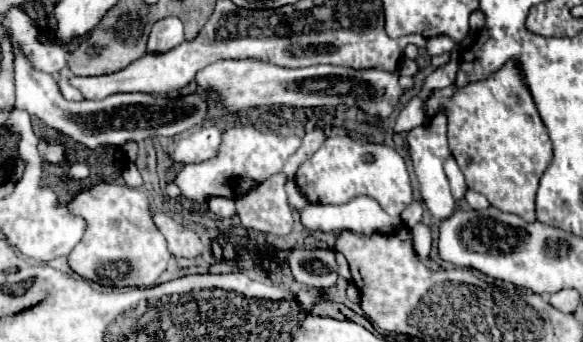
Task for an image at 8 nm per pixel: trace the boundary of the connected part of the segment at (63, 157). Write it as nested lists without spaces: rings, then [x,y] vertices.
[[[39,139],[39,151],[41,157],[51,165],[63,165],[67,161],[67,147],[63,143],[49,143],[47,139]]]

